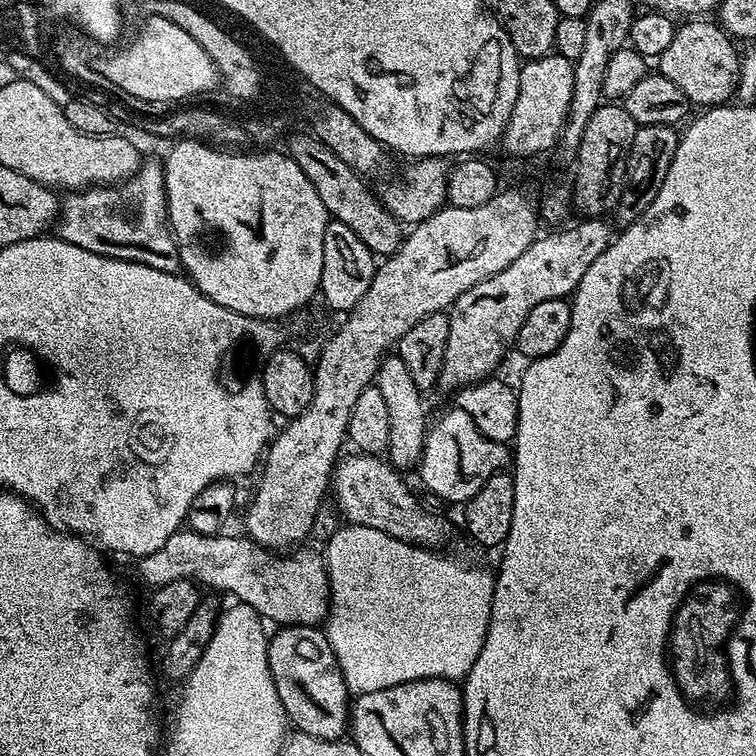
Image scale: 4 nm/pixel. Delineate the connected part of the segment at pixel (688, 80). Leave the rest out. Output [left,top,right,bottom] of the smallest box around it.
[658,18,741,110]

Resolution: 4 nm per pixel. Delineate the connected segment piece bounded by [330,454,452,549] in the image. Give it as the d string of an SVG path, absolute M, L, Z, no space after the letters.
M367 454L351 455L345 455L337 463L330 485L331 491L336 491L335 511L341 517L344 515L347 523L373 528L426 549L447 542L452 532L451 526L438 513L416 505L415 498L408 493L407 486L400 478L401 473L387 459Z

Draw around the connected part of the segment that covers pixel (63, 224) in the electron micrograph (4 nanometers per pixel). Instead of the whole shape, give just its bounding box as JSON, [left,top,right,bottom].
[58,162,181,272]

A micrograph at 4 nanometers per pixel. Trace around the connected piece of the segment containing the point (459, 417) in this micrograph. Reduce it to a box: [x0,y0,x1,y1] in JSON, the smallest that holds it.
[418,406,510,506]

